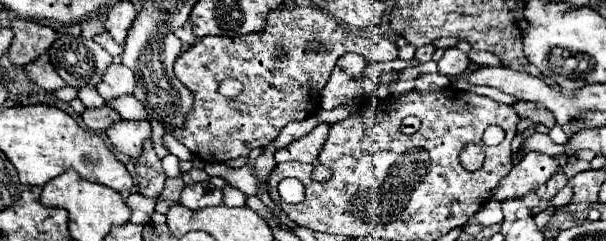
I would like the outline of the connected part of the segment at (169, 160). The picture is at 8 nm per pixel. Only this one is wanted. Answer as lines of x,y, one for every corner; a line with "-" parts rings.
166,156
164,160
162,160
162,166
164,166
164,172
166,172
166,176
180,176
180,160
176,158
176,156

